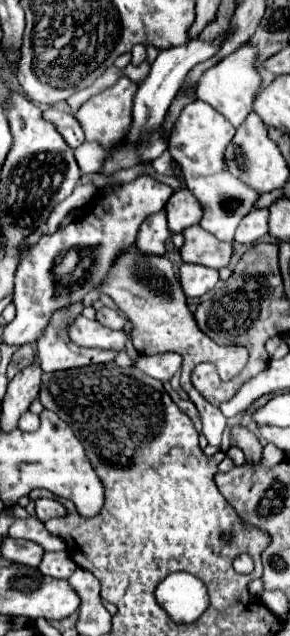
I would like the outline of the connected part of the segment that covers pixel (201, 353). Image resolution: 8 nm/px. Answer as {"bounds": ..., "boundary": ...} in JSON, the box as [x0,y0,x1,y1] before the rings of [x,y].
{"bounds":[99,248,247,446],"boundary":[[[129,248],[121,260],[117,260],[117,266],[109,272],[109,278],[99,288],[107,296],[113,298],[113,302],[119,306],[119,310],[131,320],[133,324],[133,346],[139,354],[157,354],[157,352],[177,352],[183,356],[183,368],[181,368],[181,388],[189,394],[191,402],[197,406],[201,420],[203,420],[203,434],[209,440],[211,446],[221,444],[221,434],[225,428],[225,416],[221,410],[213,404],[209,404],[193,386],[191,372],[201,362],[211,362],[221,380],[235,378],[247,364],[247,350],[241,346],[219,346],[209,336],[205,336],[193,314],[187,308],[185,294],[177,282],[175,270],[167,258],[141,258],[137,254],[137,248]]]}

